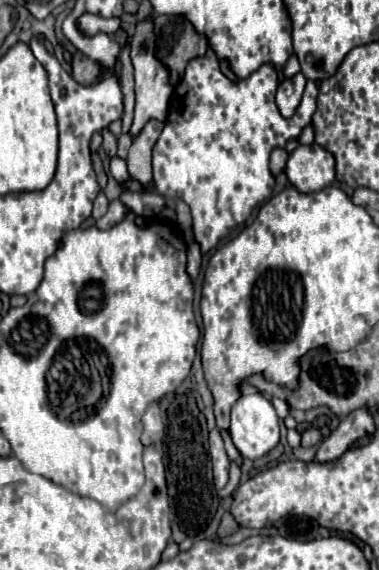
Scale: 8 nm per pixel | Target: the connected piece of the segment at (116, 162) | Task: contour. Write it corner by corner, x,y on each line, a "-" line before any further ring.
118,157
112,159
112,163
110,163
110,173
112,173
112,177
114,177
120,185
124,185
124,183
130,179
128,169
126,169
126,161
122,161
122,159
118,159

